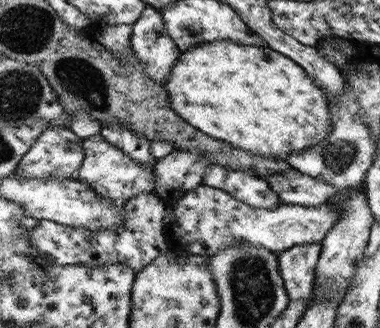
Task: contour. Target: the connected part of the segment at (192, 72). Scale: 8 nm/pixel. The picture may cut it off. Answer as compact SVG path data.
M222 40L193 47L180 54L172 66L171 75L164 84L171 108L192 127L202 129L214 139L222 139L244 151L252 151L264 157L282 157L290 153L306 151L324 142L331 134L331 115L327 94L314 85L315 80L300 64L268 45L250 47L235 41Z

